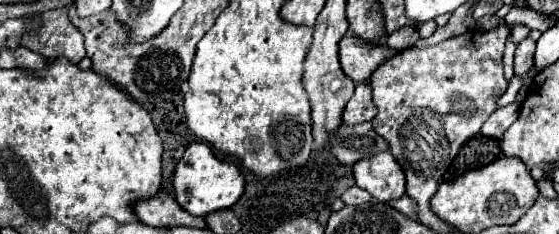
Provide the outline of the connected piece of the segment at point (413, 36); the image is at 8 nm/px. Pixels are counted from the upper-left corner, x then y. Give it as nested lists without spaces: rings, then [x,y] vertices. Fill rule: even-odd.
[[[405,26],[392,33],[386,40],[386,44],[398,51],[411,47],[419,39],[416,27]]]

